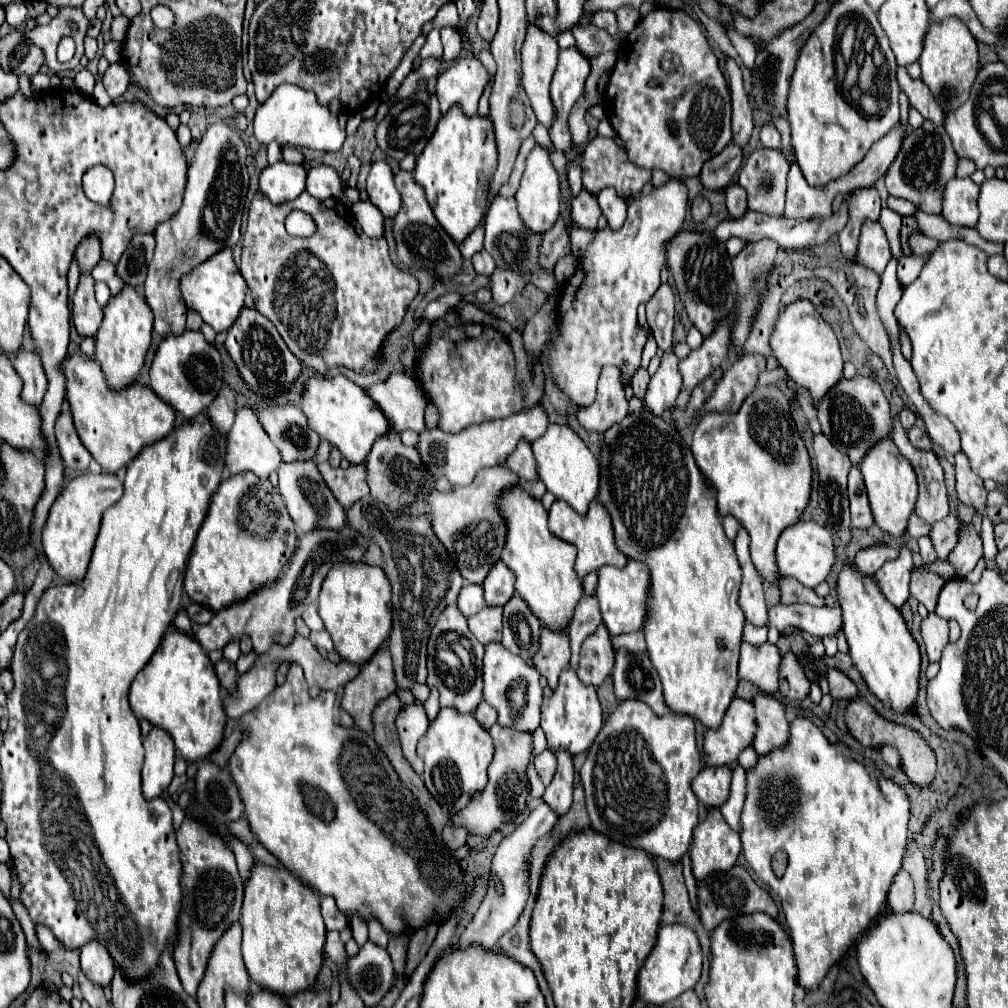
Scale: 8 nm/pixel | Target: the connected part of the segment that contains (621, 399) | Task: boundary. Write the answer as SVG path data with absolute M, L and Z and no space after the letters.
M607 366L599 380L597 400L591 406L583 408L577 418L583 428L591 432L605 432L627 416L627 408L629 404L625 396L625 386L619 376L619 368Z

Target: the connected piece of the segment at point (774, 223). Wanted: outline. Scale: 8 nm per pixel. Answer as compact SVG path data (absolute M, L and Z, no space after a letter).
M843 202L841 214L835 212L825 224L823 222L815 224L815 220L785 220L783 216L775 218L775 216L763 216L759 212L745 212L745 216L739 218L739 220L735 220L735 218L723 220L715 228L715 238L721 240L721 242L727 242L733 236L737 236L737 238L741 238L745 242L753 242L753 240L761 240L761 238L771 238L771 240L775 240L779 244L779 248L805 248L809 244L825 244L833 234L843 230L845 222L847 222L847 202Z

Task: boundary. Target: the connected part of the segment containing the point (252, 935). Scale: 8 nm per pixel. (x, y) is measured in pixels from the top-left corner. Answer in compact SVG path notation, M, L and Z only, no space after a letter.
M253 864L251 876L245 882L245 898L241 911L242 957L247 972L255 984L277 992L279 996L293 996L301 990L307 990L315 984L321 962L323 962L323 946L327 928L321 914L321 896L311 886L307 886L299 876L289 872L283 866L265 866Z

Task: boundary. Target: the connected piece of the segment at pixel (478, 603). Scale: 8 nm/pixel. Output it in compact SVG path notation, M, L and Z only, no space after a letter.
M465 584L459 594L459 610L465 618L473 616L475 612L481 612L485 608L483 600L483 588L475 584Z

